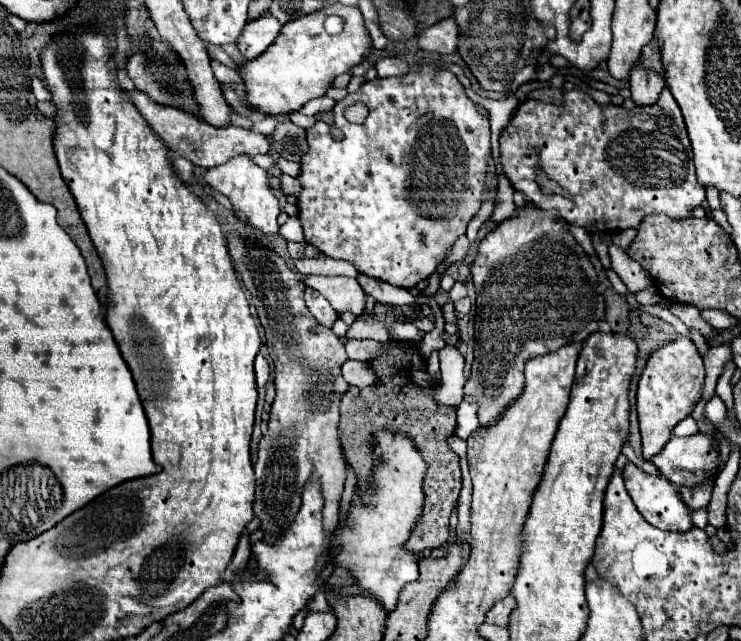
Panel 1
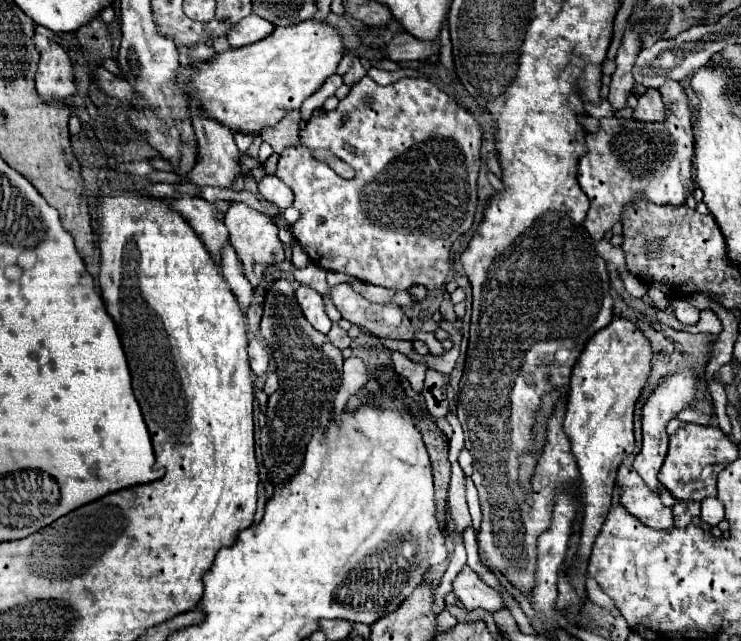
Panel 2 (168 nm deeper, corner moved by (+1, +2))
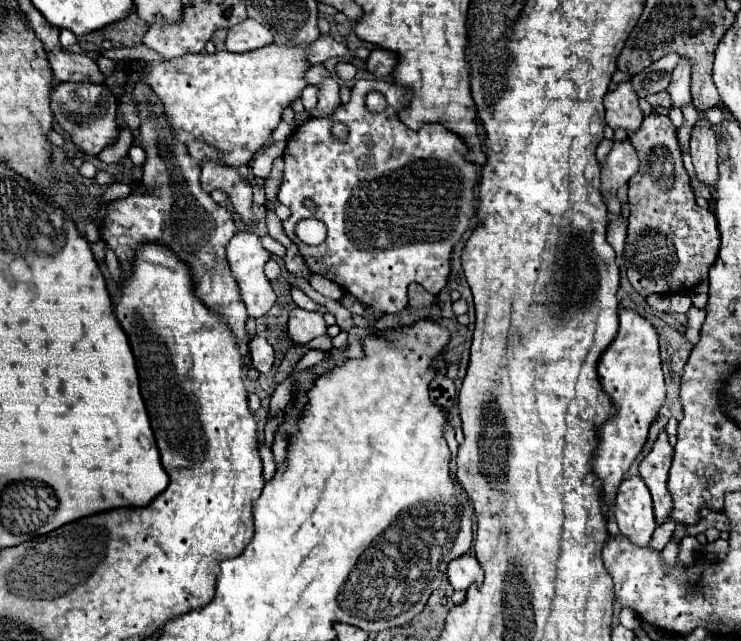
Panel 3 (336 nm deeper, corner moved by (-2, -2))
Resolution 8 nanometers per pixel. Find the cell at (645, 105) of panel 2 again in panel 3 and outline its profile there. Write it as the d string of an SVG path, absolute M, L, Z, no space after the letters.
M651 114L643 118L637 132L629 132L627 140L639 154L639 170L629 180L629 228L625 244L625 270L631 286L641 294L689 294L695 284L707 280L709 268L717 260L719 252L719 232L715 214L701 208L695 202L693 188L689 184L689 174L681 162L681 150L675 136L675 126L669 116Z

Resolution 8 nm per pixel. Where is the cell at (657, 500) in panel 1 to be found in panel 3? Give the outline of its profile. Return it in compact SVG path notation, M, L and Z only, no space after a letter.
M631 476L621 482L613 504L613 514L621 534L627 536L627 540L637 546L649 544L657 524L653 520L651 492L639 476Z

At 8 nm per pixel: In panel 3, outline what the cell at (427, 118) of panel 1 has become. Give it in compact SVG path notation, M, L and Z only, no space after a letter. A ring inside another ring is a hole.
M357 80L347 104L341 104L327 118L305 120L293 130L283 152L285 176L279 188L279 202L291 210L291 216L283 220L283 230L299 248L299 254L311 272L337 282L369 310L365 316L369 324L377 322L385 314L403 312L409 304L407 286L411 282L421 284L429 294L439 294L447 286L451 274L451 250L467 230L473 216L477 174L475 166L465 160L463 140L441 124L425 124L419 132L405 128L405 124L397 120L397 114L409 98L409 90L395 82ZM373 90L387 98L387 108L383 112L369 112L365 106L365 98ZM335 122L343 122L347 126L349 136L345 142L331 138L331 124ZM365 136L373 138L373 146L363 142ZM305 200L311 200L313 208L307 208L303 204ZM303 218L315 218L327 226L325 242L309 246L295 236L295 224Z

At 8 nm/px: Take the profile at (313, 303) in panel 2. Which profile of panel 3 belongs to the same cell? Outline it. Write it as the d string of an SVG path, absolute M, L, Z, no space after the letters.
M293 308L287 322L287 336L295 344L307 344L317 336L323 336L327 330L325 320L319 312L307 312L301 308Z

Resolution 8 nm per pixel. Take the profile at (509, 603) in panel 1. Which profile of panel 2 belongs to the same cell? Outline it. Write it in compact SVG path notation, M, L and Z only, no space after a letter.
M464 566L460 570L460 574L454 580L452 590L454 590L454 594L458 596L458 600L462 602L462 606L466 610L484 608L488 612L498 612L498 610L504 608L500 592L490 588L486 582L482 582L478 578L478 574L474 570L470 570L468 566Z

